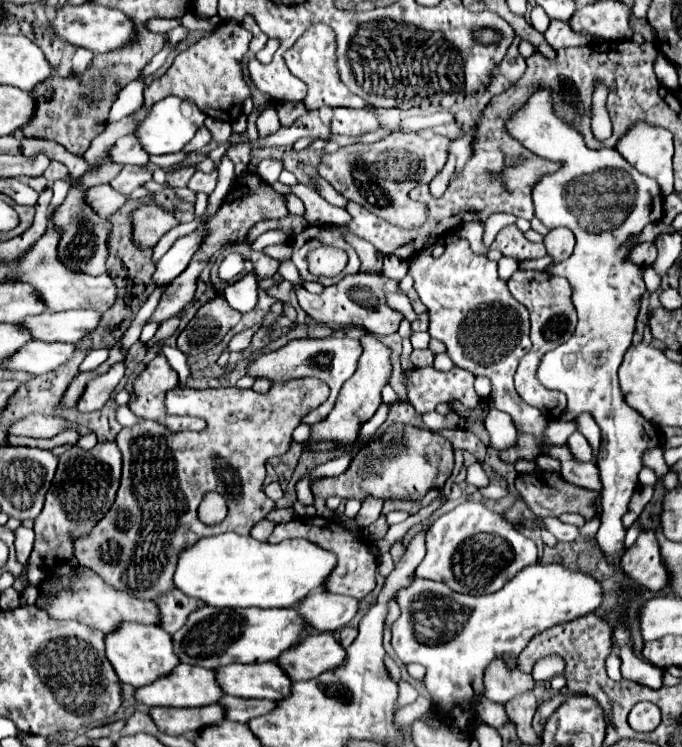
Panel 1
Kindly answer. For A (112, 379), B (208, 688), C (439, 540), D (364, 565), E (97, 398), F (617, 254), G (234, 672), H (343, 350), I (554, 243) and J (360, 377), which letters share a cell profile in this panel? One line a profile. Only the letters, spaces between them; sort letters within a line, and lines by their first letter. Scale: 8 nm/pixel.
A E
B
C
D
F
G
H
I
J

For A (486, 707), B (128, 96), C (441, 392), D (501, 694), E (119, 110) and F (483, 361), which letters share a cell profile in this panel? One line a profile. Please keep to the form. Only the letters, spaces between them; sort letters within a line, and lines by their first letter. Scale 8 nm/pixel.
A
B E
C
D
F

